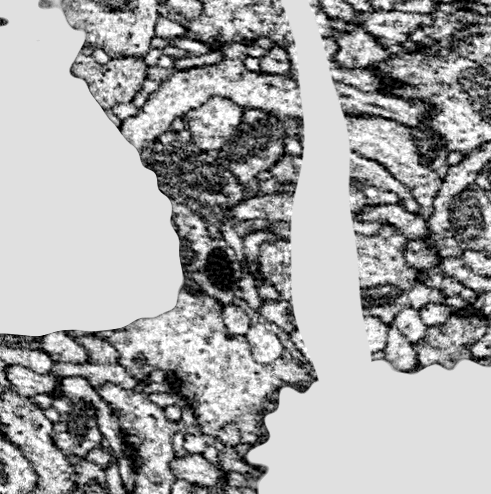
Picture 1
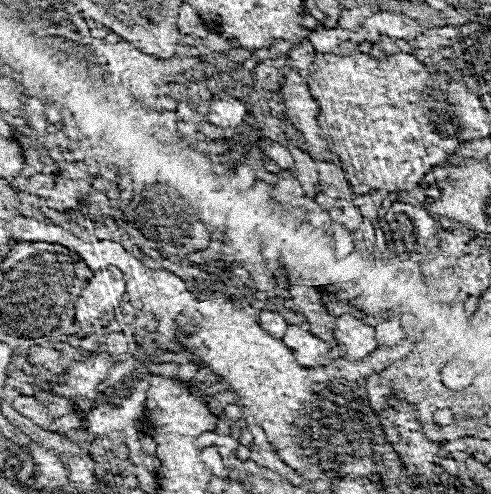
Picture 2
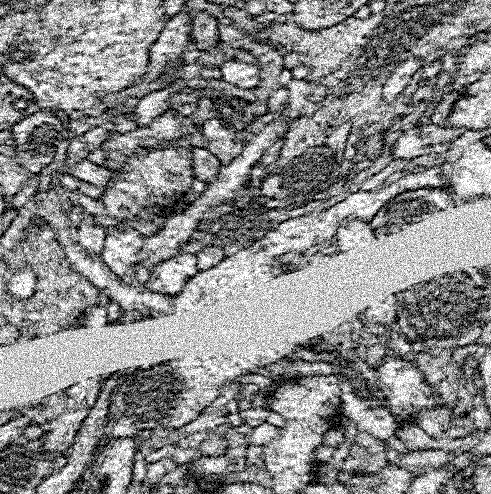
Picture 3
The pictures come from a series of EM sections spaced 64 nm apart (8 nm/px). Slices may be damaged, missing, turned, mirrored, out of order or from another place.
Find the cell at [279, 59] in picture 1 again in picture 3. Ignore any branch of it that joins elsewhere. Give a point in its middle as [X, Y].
[204, 34]

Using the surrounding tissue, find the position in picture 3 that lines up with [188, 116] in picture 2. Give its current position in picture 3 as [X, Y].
[278, 82]

